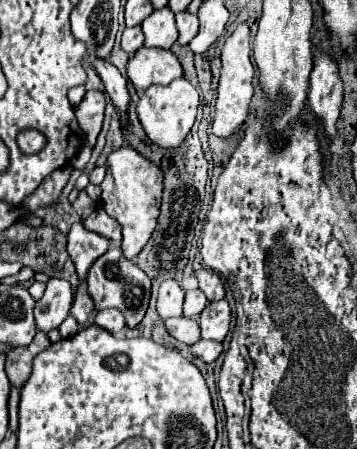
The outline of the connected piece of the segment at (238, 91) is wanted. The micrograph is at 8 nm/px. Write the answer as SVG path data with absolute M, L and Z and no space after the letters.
M241 23L225 41L221 51L221 79L219 79L219 95L215 105L215 117L211 123L211 133L215 137L227 139L231 137L247 119L247 109L253 97L253 65L251 65L251 41L249 41L249 27L247 23Z

